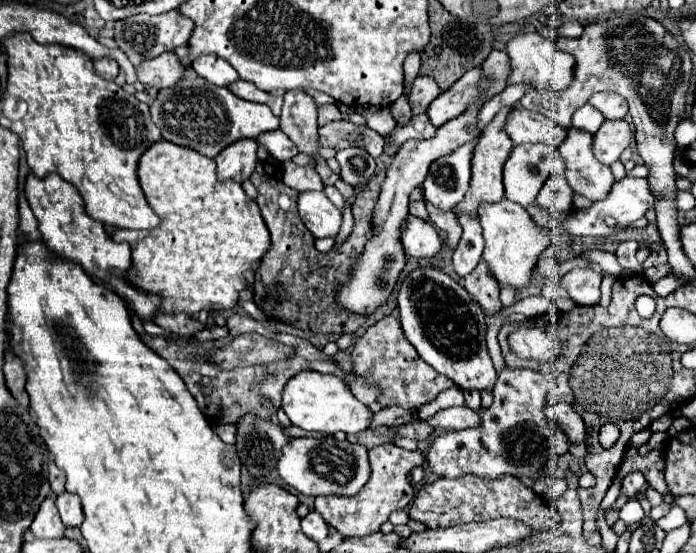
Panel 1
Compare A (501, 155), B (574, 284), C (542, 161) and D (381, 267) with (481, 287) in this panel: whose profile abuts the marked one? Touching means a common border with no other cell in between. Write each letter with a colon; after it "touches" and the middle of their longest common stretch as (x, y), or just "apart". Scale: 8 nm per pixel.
A: apart
B: apart
C: apart
D: apart

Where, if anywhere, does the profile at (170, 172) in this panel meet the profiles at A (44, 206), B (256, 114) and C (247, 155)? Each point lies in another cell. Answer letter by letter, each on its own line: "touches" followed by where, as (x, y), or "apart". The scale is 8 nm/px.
A: touches (130, 268)
B: touches (188, 148)
C: touches (226, 179)

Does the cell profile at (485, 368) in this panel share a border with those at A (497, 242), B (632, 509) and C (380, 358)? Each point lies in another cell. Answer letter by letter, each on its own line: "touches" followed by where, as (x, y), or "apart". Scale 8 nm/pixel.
A: apart
B: apart
C: touches (420, 356)

